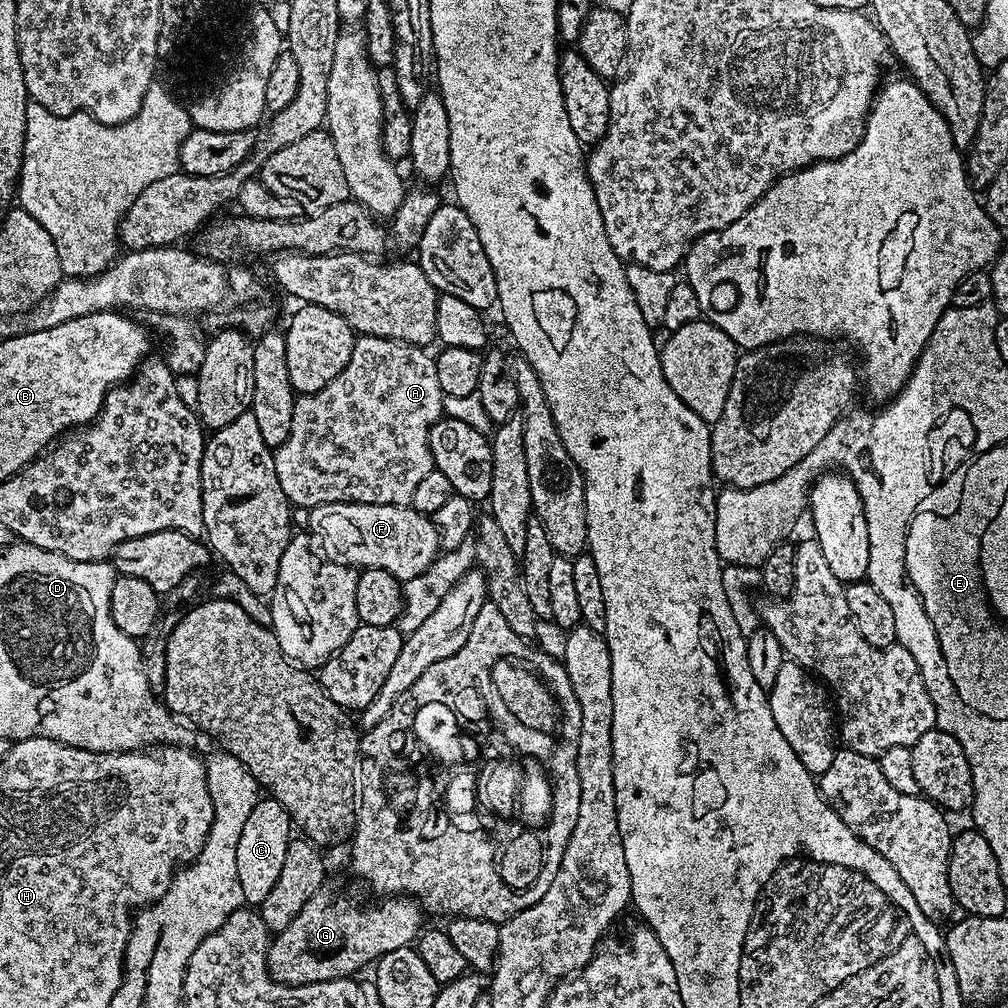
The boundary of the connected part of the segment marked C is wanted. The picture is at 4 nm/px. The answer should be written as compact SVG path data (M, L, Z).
M269 796L257 799L253 810L250 810L249 817L246 818L245 825L242 826L235 855L238 884L247 905L259 906L278 882L282 864L285 862L286 850L292 842L290 830L292 831L292 823L281 803Z

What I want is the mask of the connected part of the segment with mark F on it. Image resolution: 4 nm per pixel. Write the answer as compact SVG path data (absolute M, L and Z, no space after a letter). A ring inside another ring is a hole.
M319 504L307 516L307 531L324 559L357 570L386 570L401 582L422 574L441 551L440 532L435 523L406 504Z

